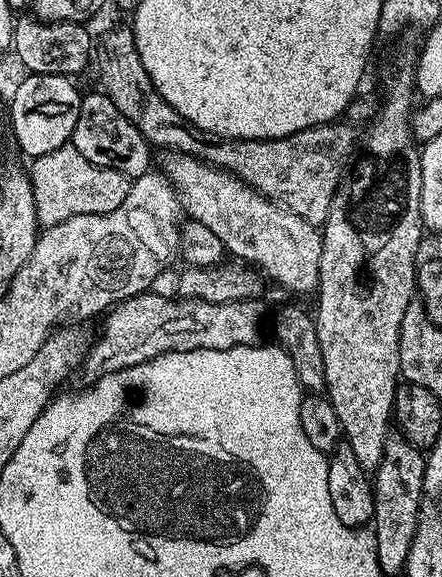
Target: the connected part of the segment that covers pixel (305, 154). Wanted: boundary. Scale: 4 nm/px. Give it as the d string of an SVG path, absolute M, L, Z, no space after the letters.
M131 26L112 27L104 36L99 36L98 46L94 51L95 66L100 66L100 87L99 90L110 101L114 101L115 107L122 112L122 117L130 121L142 133L142 137L148 139L153 148L164 151L181 151L201 159L212 167L221 167L232 175L237 175L240 180L252 187L260 195L281 203L283 207L293 211L298 217L317 225L323 225L328 216L328 210L332 204L332 198L337 187L341 186L343 177L346 175L346 168L349 166L348 158L353 158L358 147L358 131L347 127L344 121L333 121L323 123L321 127L302 129L293 135L287 135L281 139L227 139L218 137L214 133L204 133L195 127L190 121L186 121L173 107L154 89L154 81L146 73L142 61L138 57L138 49L134 41L134 33Z

